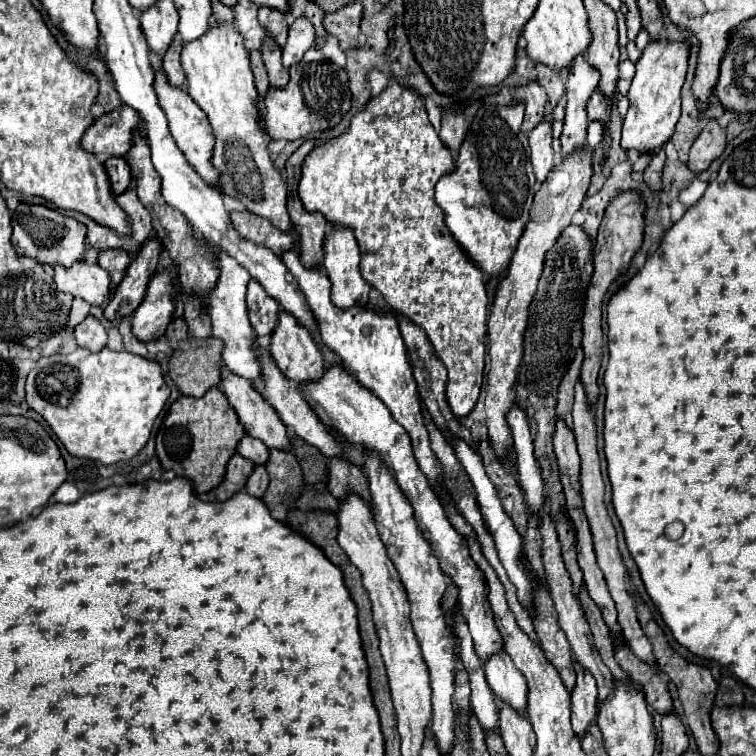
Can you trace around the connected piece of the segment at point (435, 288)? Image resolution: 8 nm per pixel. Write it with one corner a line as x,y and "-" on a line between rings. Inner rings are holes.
388,81
386,89
372,97
368,101
368,105
364,107
362,113
356,113
352,117
352,123
348,127
348,131
344,131
342,135
318,145
306,159
302,165
302,177
300,177
300,185
298,185
298,195
304,203
304,209
308,211
320,211
324,213
324,217
334,223
334,225
344,225
344,227
352,227
362,251
362,261
360,261
360,269
362,269
362,277
364,281
378,289
382,293
382,297
390,303
390,307
394,307
398,313
402,313
404,317
408,317
412,323
420,325
426,333
428,333
428,341
434,347
436,357
442,359
442,363
446,365
448,371
448,385
446,385
446,397
448,403
454,411
456,417
466,417
472,407
476,405
476,399
480,395
480,385
482,385
482,373
484,373
484,353
486,353
486,317
488,317
488,295
486,295
486,285
484,285
484,273
482,269
476,267
476,263
466,255
466,251
460,247
460,243
452,237
452,233
448,231
446,223
444,223
444,211
438,207
438,203
434,201
434,185
438,183
438,179
444,173
450,173
454,169
454,153
440,141
438,133
434,131
432,123
428,121
428,113
424,107
424,99
414,91
414,89
404,89
398,81

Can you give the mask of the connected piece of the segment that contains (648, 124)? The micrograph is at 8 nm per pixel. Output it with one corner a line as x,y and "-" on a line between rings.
650,41
636,63
636,75
628,91
630,109
624,117
622,127
622,147
636,149
640,153
654,151
658,145
666,143
680,119
680,89
686,79
690,57
690,43
686,41

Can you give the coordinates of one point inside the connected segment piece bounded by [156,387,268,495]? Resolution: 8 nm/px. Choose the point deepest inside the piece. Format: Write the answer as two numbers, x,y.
205,431

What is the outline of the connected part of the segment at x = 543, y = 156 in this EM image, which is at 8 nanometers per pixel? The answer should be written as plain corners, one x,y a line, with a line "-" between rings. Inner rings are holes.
540,121
532,133
528,133
530,141
530,159
534,167
534,175
538,181
544,181
548,171
554,167
554,151
552,151
552,121

